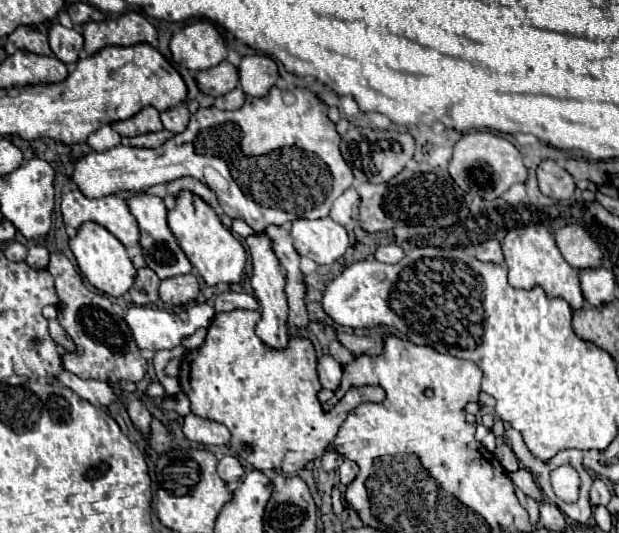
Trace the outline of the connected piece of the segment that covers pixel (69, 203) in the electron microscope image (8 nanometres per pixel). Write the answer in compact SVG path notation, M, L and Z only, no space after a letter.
M77 188L63 194L61 212L67 226L79 228L83 222L91 220L105 226L113 236L117 236L125 246L135 246L139 240L139 226L135 216L129 212L121 196L109 194L103 198L89 200Z

